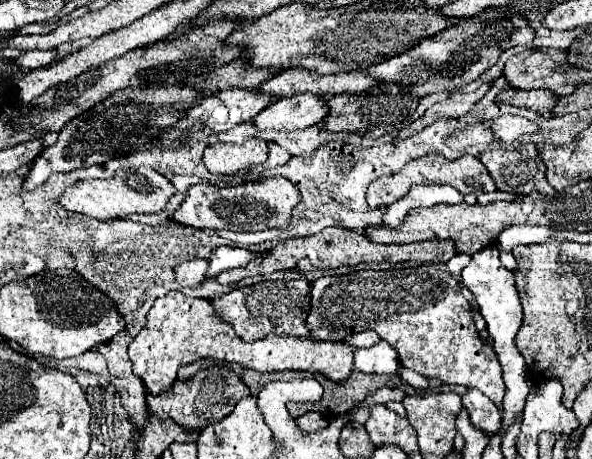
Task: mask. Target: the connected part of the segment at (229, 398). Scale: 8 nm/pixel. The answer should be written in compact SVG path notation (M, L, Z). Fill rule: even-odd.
M209 367L209 369L197 371L187 381L177 379L171 385L171 389L161 391L159 395L147 393L147 405L159 419L173 419L175 423L187 429L197 429L227 417L235 409L237 401L247 395L249 395L249 389L235 371L227 367Z

